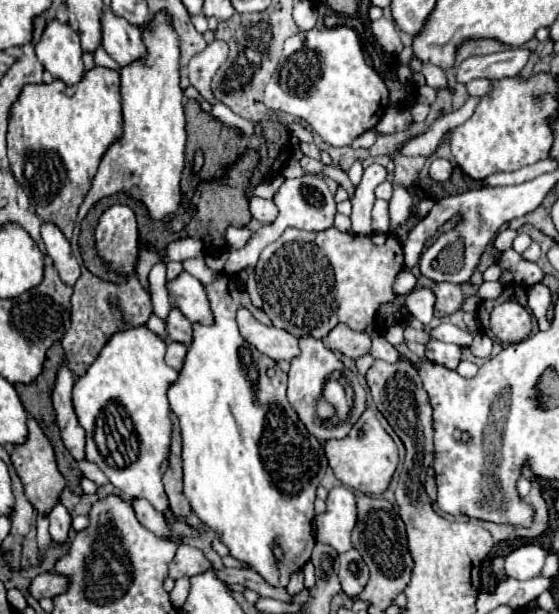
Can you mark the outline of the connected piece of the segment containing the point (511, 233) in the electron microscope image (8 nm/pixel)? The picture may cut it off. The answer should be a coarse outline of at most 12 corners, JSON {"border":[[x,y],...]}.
{"border":[[501,230],[495,238],[499,252],[509,250],[515,230]]}

